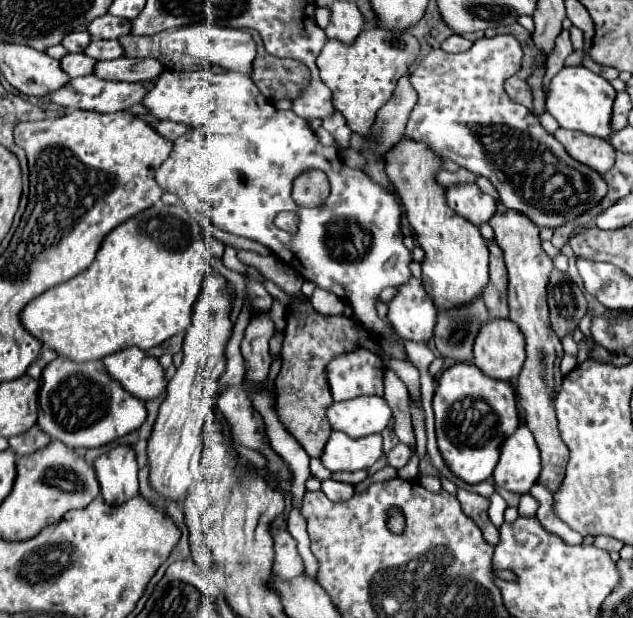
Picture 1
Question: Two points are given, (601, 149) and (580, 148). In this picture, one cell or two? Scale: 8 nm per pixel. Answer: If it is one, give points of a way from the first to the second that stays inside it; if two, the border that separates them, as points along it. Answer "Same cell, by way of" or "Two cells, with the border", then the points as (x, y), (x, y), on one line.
Same cell, by way of (590, 149)

